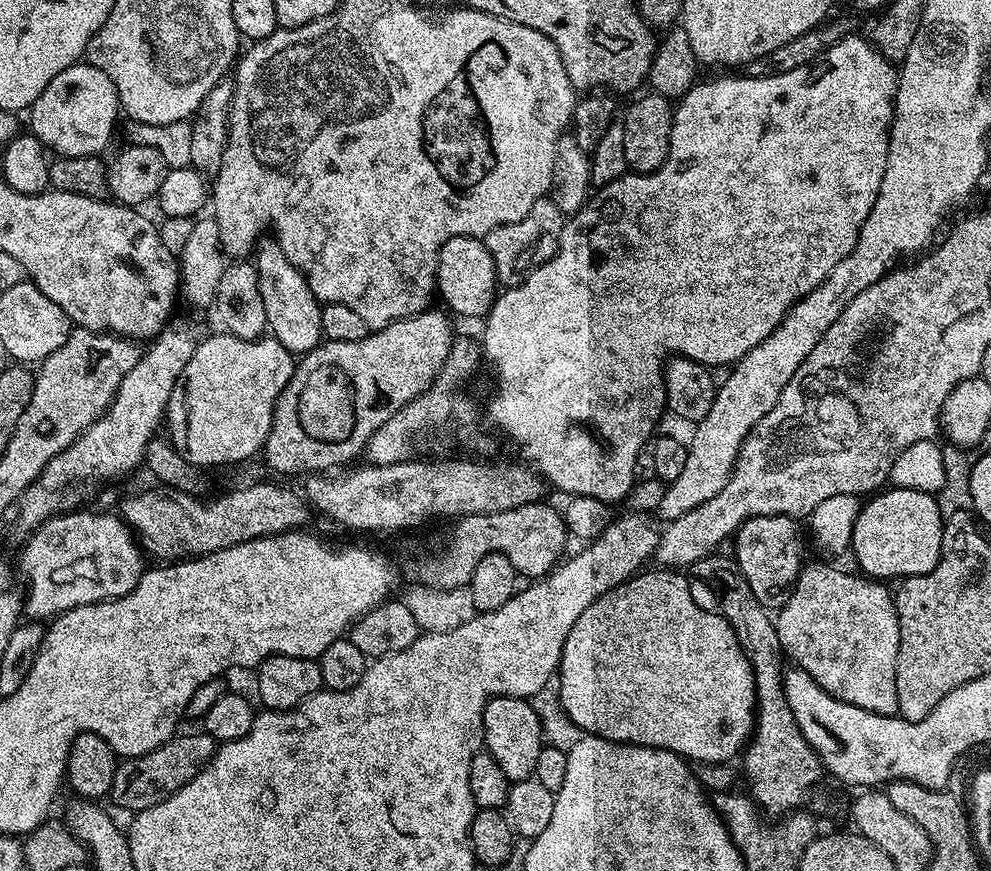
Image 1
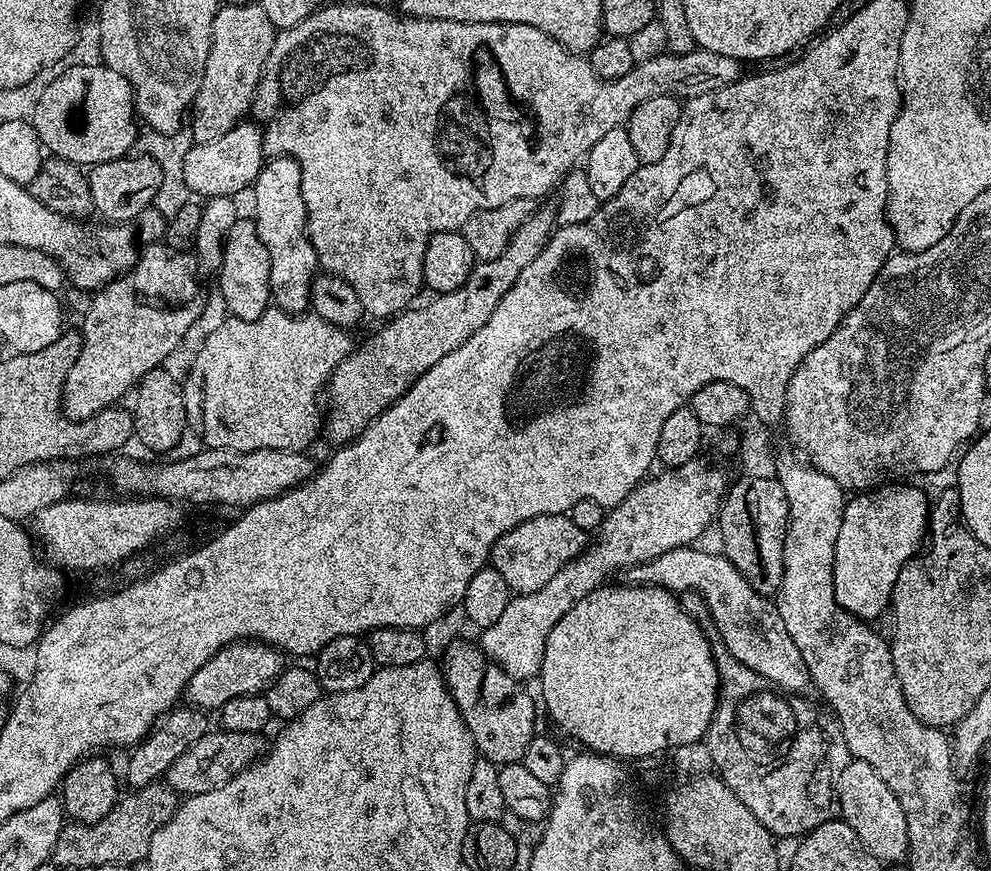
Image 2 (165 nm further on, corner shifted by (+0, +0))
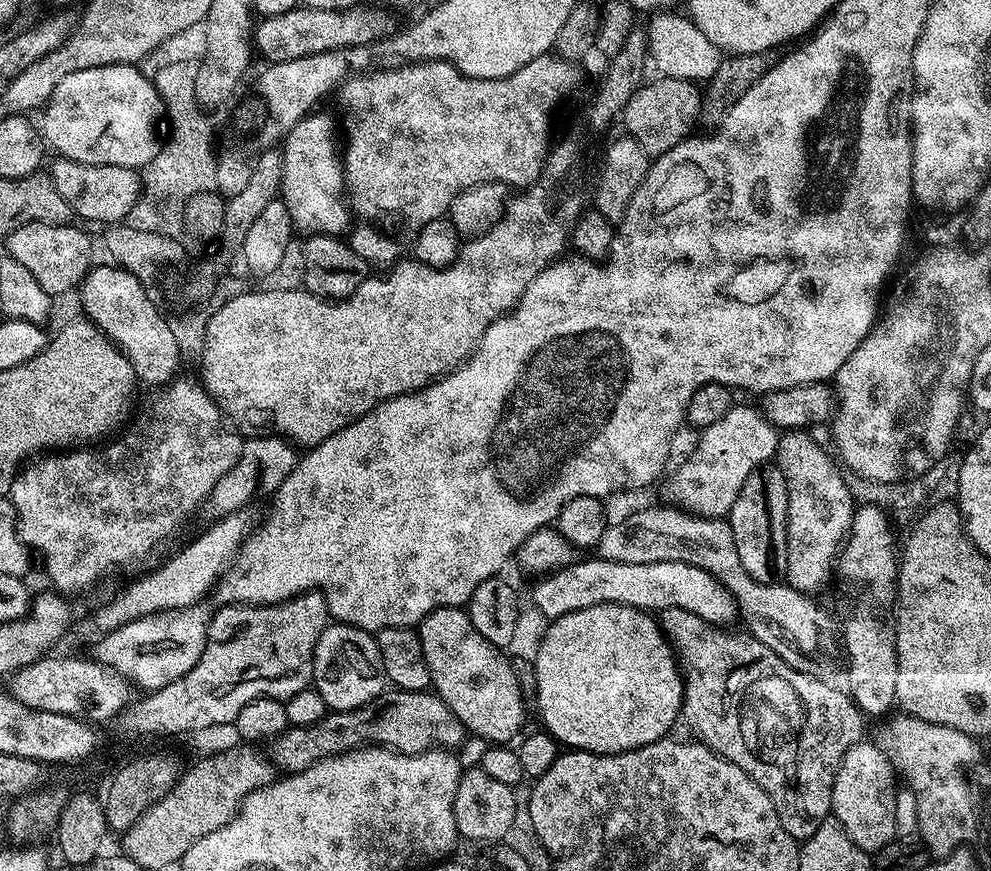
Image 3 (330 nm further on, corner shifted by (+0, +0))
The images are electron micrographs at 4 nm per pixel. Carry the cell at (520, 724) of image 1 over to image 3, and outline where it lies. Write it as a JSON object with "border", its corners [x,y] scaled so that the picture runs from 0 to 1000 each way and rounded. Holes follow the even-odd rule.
{"border":[[[467,697],[438,699],[424,713],[422,724],[426,751],[430,751],[430,765],[434,769],[435,789],[469,838],[492,850],[488,852],[496,856],[520,851],[529,831],[529,799],[510,750],[478,723],[478,714],[474,714]]]}

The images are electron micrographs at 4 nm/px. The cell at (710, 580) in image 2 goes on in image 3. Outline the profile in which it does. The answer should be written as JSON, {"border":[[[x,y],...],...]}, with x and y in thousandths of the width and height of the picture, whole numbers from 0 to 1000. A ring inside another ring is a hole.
{"border":[[[598,641],[585,643],[563,653],[545,667],[537,680],[537,689],[547,706],[559,713],[591,696],[627,693],[649,698],[655,705],[665,705],[669,698],[696,700],[712,714],[724,719],[744,715],[745,699],[735,674],[723,661],[717,661],[699,648],[692,645],[616,645]]]}

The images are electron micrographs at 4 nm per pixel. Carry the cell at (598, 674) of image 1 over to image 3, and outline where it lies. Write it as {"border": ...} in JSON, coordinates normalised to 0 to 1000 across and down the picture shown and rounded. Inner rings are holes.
{"border":[[[604,693],[564,707],[552,719],[541,749],[541,808],[549,825],[548,835],[566,855],[615,868],[675,844],[688,822],[690,778],[684,754],[661,706],[640,696]]]}

